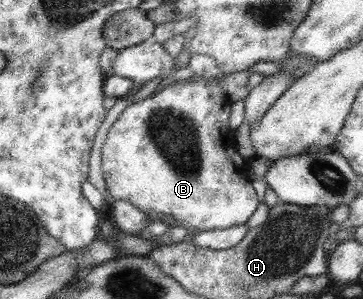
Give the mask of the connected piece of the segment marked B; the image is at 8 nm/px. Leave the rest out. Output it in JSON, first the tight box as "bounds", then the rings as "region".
{"bounds":[100,76,260,235],"region":[[[178,76],[169,80],[169,86],[167,81],[159,92],[130,103],[109,127],[101,146],[100,171],[108,201],[127,201],[147,219],[153,213],[169,215],[190,235],[245,224],[260,203],[251,187],[248,163],[236,151],[234,130],[228,126],[231,103],[216,80],[190,81]]]}

